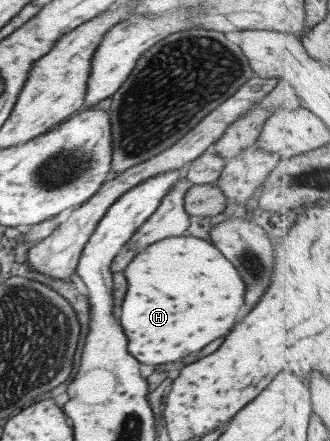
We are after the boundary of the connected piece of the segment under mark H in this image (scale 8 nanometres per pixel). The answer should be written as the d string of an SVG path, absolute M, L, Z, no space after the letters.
M191 235L164 238L146 246L130 260L122 275L126 279L126 294L118 318L128 340L128 352L142 364L166 364L190 352L198 352L234 326L236 314L244 302L244 284L236 268L210 241Z

